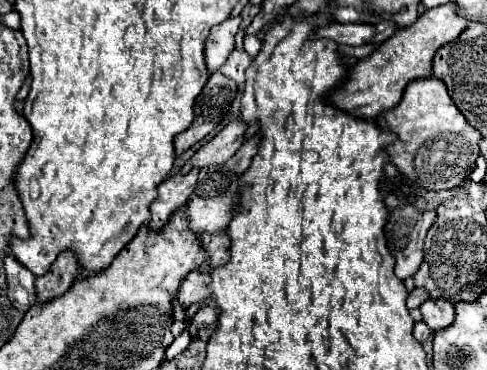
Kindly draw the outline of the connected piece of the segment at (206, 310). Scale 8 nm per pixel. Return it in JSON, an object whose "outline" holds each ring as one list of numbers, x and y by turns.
{"outline":[[203,306,203,308,193,316,193,322,191,322,191,326,189,326,189,334,195,336,199,328,209,326,209,324,215,324,215,322,217,322,215,308,213,308,213,306]]}

